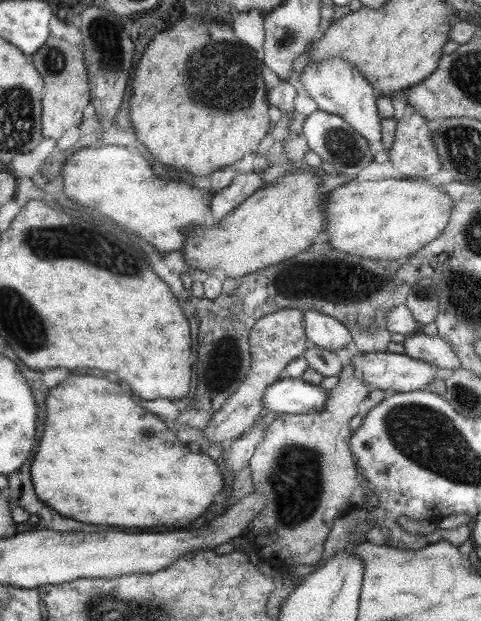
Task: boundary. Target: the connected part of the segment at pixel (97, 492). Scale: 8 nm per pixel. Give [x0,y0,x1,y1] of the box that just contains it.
[31,376,223,530]

